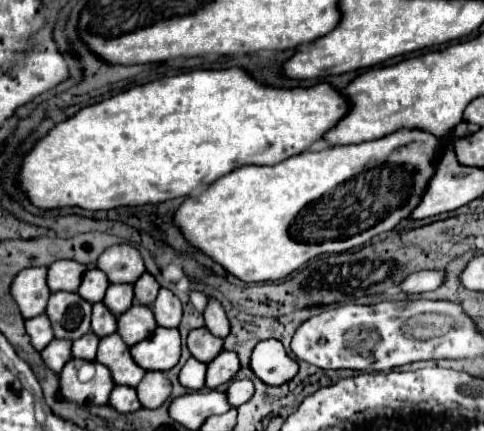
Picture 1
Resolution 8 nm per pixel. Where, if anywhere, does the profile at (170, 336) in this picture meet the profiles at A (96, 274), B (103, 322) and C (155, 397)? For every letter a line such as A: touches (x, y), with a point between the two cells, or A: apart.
A: apart
B: apart
C: touches (157, 370)

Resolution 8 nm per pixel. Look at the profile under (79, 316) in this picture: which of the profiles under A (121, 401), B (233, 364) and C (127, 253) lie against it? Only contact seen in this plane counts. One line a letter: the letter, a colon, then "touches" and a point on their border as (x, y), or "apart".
A: apart
B: apart
C: apart

